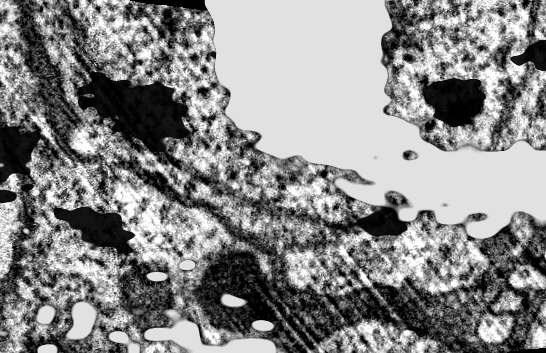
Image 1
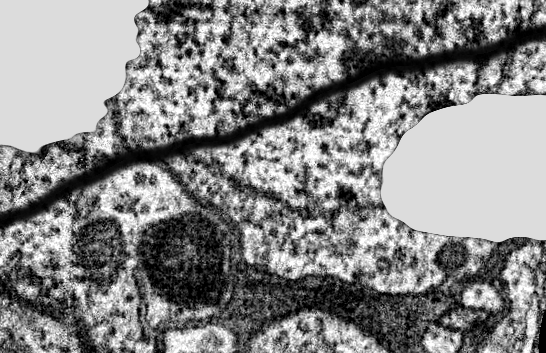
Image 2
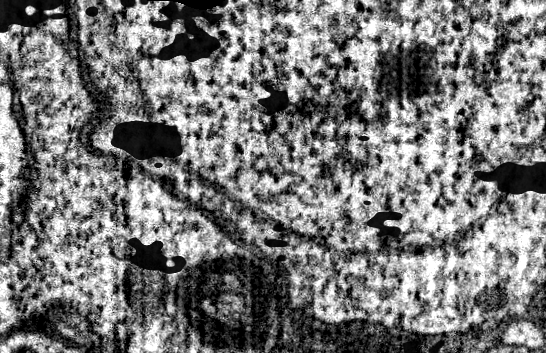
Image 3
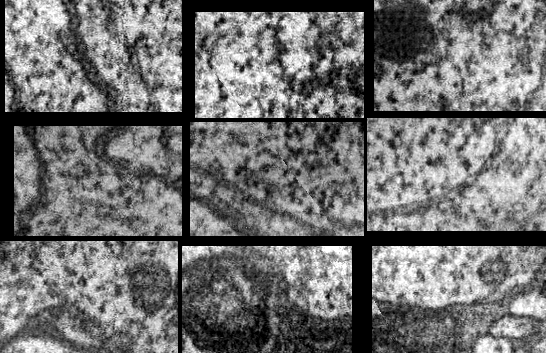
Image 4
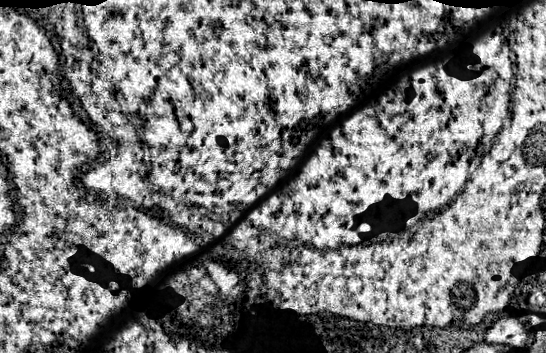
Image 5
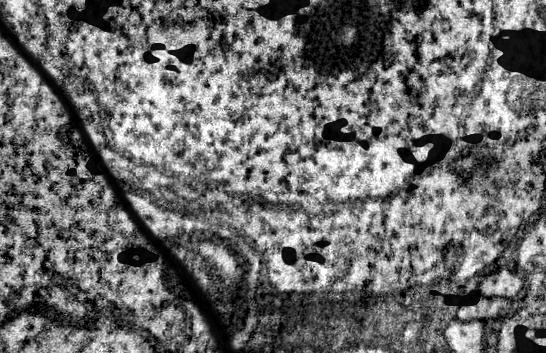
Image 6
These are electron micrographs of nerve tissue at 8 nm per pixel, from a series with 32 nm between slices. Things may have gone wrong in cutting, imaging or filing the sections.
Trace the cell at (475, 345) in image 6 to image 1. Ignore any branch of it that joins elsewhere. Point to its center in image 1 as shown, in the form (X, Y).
(494, 330)

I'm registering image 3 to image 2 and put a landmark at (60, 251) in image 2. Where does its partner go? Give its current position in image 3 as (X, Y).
(103, 293)

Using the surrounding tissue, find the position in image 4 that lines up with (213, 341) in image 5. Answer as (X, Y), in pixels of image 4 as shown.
(239, 349)

